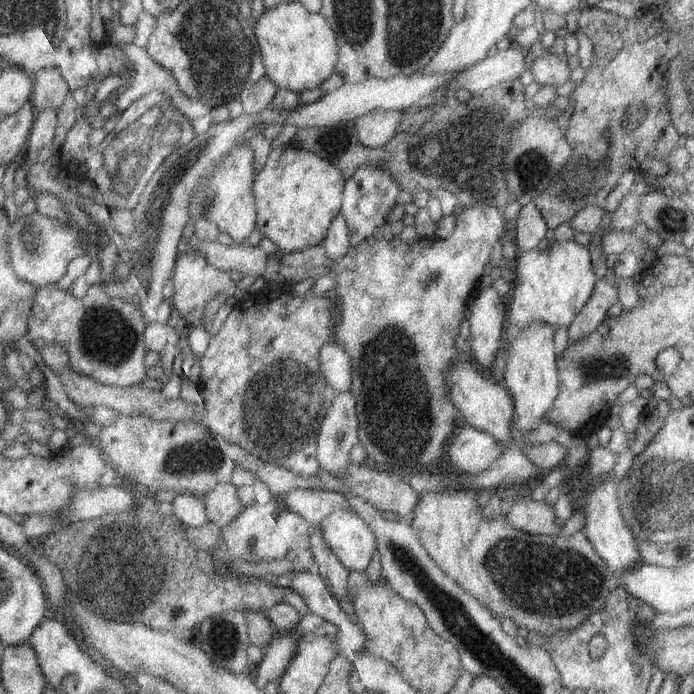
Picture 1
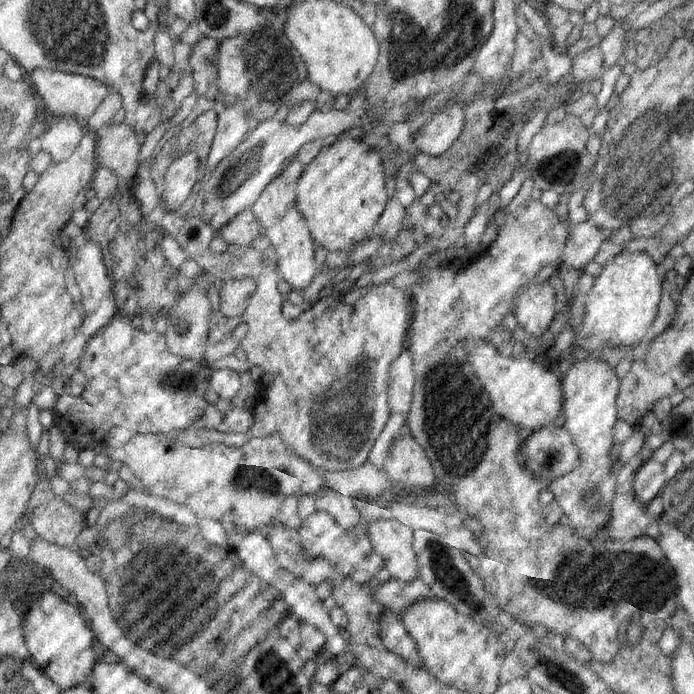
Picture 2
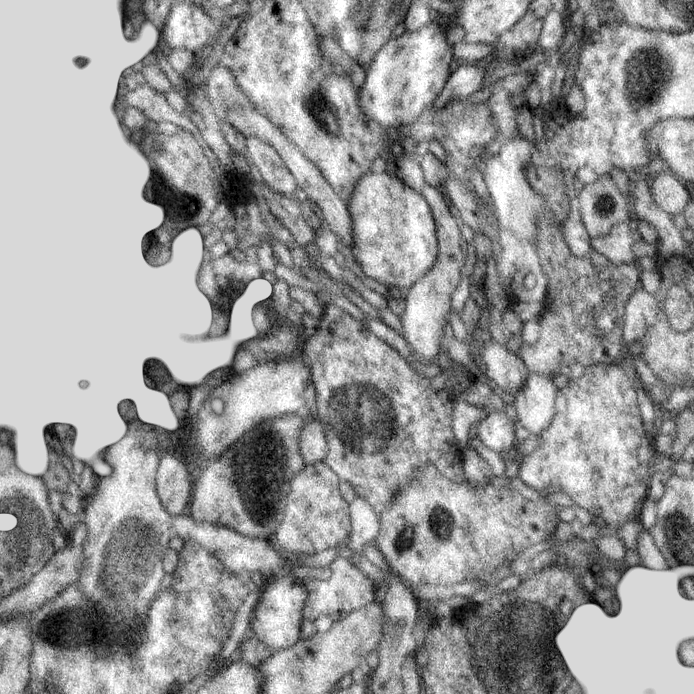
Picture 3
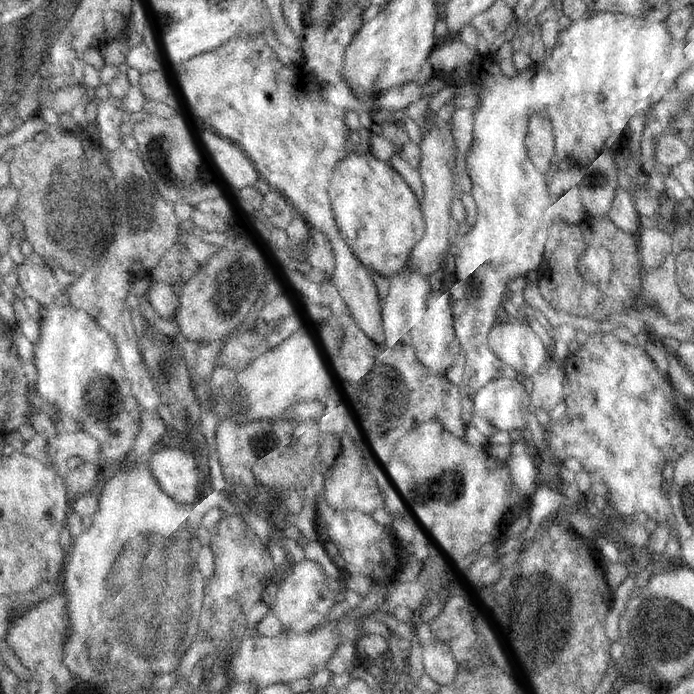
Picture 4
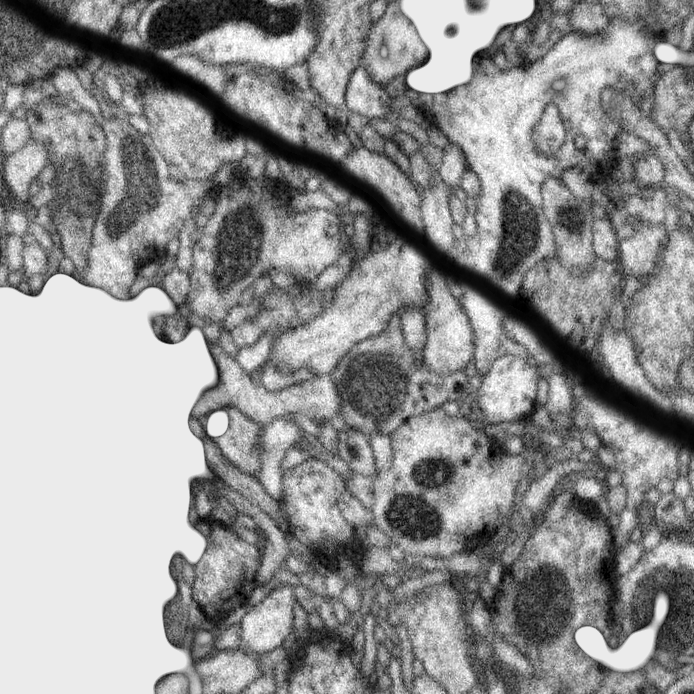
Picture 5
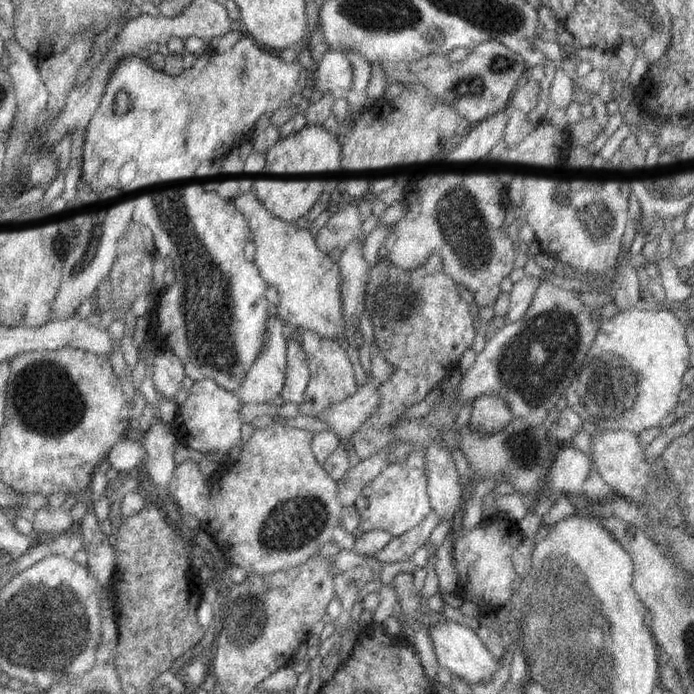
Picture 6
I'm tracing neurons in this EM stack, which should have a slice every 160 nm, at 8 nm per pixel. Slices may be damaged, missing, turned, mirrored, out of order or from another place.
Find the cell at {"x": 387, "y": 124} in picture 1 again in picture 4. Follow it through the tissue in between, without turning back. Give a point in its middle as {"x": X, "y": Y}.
{"x": 224, "y": 159}

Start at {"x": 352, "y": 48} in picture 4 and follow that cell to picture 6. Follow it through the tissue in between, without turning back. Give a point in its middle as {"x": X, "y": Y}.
{"x": 276, "y": 14}

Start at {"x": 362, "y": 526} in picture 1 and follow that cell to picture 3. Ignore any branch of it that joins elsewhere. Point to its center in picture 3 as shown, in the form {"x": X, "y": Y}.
{"x": 276, "y": 620}

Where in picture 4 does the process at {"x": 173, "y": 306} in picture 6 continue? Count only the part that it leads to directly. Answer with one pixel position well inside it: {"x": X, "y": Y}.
{"x": 603, "y": 72}

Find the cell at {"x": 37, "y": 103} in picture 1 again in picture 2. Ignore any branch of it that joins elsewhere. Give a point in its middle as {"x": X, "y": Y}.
{"x": 118, "y": 147}

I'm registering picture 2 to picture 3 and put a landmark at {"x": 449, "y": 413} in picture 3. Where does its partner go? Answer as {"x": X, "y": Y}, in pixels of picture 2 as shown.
{"x": 279, "y": 366}

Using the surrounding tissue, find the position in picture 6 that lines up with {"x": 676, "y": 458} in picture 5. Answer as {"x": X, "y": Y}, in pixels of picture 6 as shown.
{"x": 39, "y": 488}

